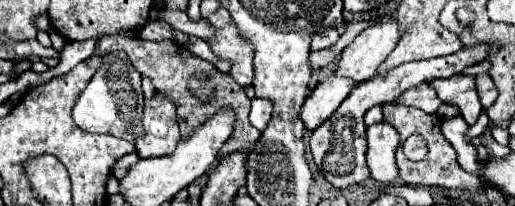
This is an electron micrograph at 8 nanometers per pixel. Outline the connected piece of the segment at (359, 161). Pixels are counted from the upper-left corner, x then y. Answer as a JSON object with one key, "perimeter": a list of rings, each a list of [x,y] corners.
{"perimeter":[[[476,43],[474,47],[464,47],[458,53],[444,55],[430,61],[412,61],[398,65],[390,69],[386,75],[376,75],[374,79],[368,79],[366,83],[358,83],[352,93],[344,99],[344,103],[310,135],[310,149],[314,155],[314,161],[318,169],[322,171],[324,179],[332,183],[336,189],[346,189],[350,185],[362,183],[366,177],[370,177],[370,171],[366,167],[366,125],[364,125],[364,113],[374,107],[388,101],[398,99],[406,89],[418,87],[430,79],[440,77],[452,77],[462,73],[466,67],[472,67],[480,61],[484,61],[498,45],[492,43]]]}

